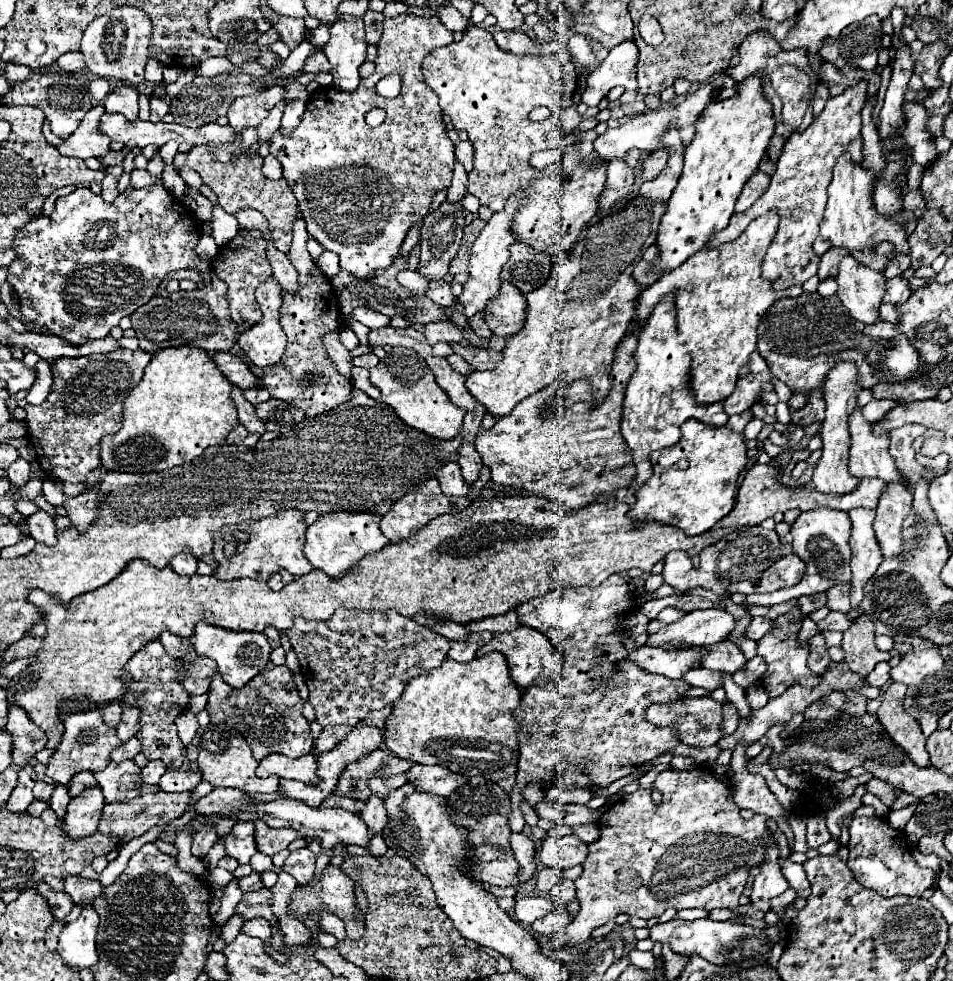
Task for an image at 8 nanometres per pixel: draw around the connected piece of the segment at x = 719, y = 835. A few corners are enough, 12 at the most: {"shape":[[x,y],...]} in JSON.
{"shape":[[664,769],[616,801],[554,947],[620,913],[740,905],[768,817],[714,769]]}

